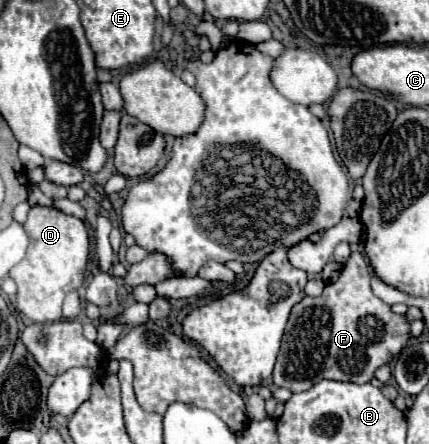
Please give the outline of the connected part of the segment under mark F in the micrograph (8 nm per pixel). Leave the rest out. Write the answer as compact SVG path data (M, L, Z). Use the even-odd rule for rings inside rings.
M351 253L337 283L325 287L321 297L303 297L291 311L281 351L273 369L273 383L301 393L321 379L369 383L377 367L391 363L409 341L409 323L395 315L369 287L371 267L363 253Z

